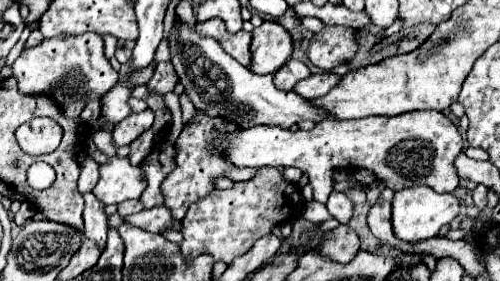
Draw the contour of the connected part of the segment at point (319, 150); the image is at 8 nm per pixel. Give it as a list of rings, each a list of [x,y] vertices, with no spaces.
[[[409,111],[395,117],[363,117],[363,119],[327,119],[315,125],[313,131],[285,131],[281,127],[251,127],[241,133],[217,139],[219,149],[225,149],[227,159],[237,167],[297,167],[309,175],[313,187],[313,199],[325,203],[331,193],[331,171],[335,169],[357,169],[363,167],[371,171],[379,183],[391,187],[393,191],[407,189],[413,185],[429,185],[437,193],[451,193],[459,185],[459,175],[455,171],[455,159],[463,149],[463,139],[455,123],[451,123],[439,111]]]

